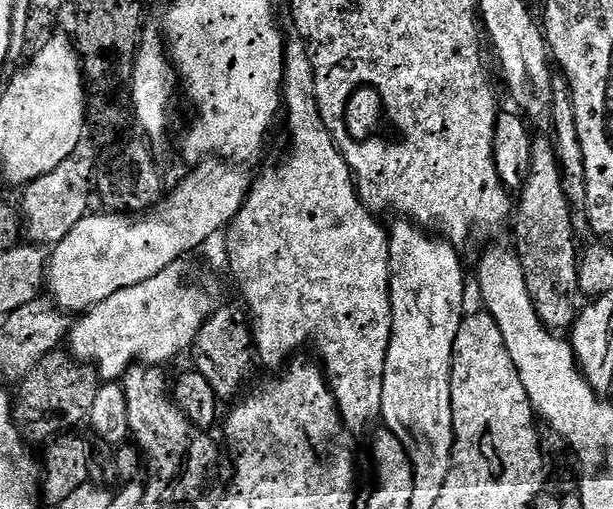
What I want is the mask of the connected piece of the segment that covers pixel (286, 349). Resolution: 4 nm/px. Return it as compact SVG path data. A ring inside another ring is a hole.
M290 37L285 43L285 77L283 79L283 106L289 110L289 138L293 143L289 146L289 155L278 164L274 170L269 170L261 179L252 183L248 198L236 218L226 229L227 252L230 256L228 273L237 277L237 286L245 297L244 305L251 315L253 345L258 359L261 358L269 366L288 363L294 357L296 350L313 345L321 353L320 365L329 380L329 387L337 398L337 409L341 412L341 421L346 431L354 430L361 434L373 421L378 421L383 400L383 380L385 365L389 352L389 341L393 336L393 308L389 299L389 235L386 227L376 222L374 211L361 201L355 185L355 175L346 164L341 149L335 144L331 132L323 124L323 116L319 112L319 104L315 96L315 72L313 59L309 57L308 45L300 37Z

